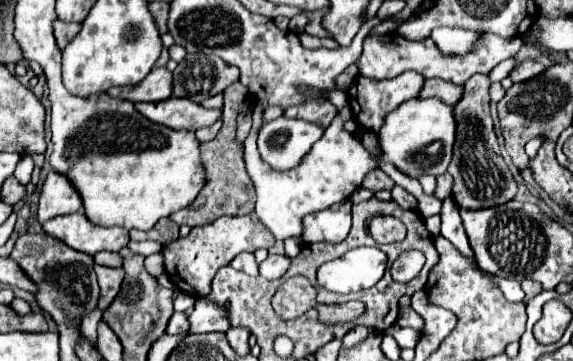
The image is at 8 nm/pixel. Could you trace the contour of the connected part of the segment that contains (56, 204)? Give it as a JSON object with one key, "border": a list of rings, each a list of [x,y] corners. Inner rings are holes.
{"border":[[[56,171],[48,173],[48,179],[40,193],[40,207],[38,207],[38,221],[44,223],[58,215],[70,215],[82,211],[80,193],[76,193],[72,181],[68,177],[60,177]]]}

